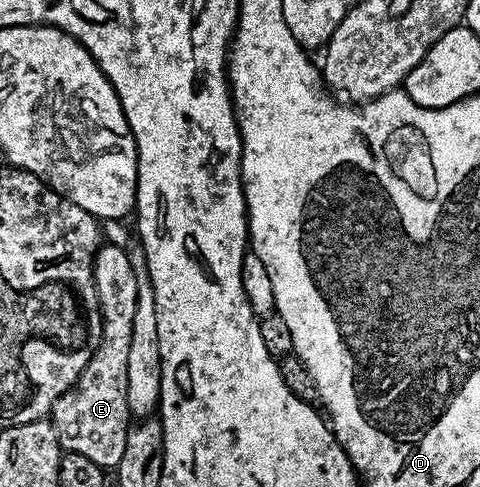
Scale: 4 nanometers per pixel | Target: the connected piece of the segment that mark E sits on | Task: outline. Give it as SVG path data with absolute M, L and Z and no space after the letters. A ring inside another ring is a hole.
M102 245L93 258L93 279L101 305L101 343L83 368L76 386L55 400L51 421L62 451L87 456L87 460L95 460L95 464L106 468L116 468L131 425L127 404L127 352L135 304L139 300L139 284L131 268L128 249L124 245Z

